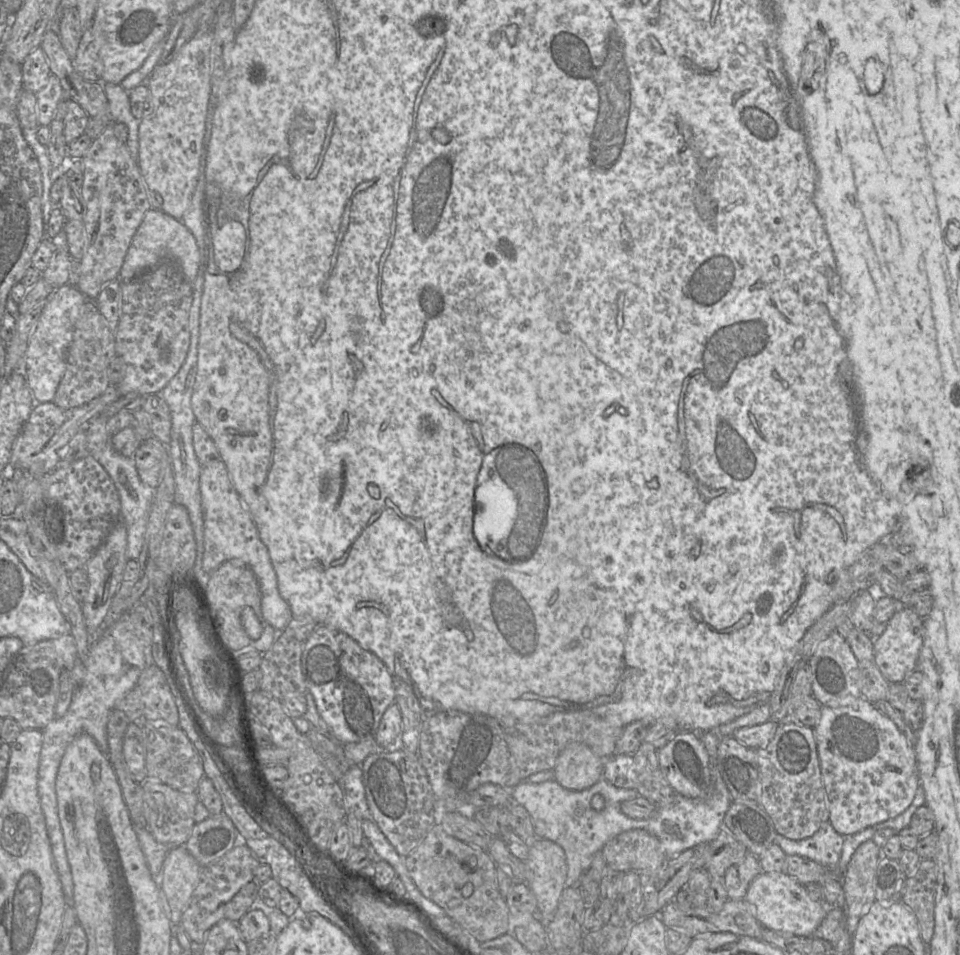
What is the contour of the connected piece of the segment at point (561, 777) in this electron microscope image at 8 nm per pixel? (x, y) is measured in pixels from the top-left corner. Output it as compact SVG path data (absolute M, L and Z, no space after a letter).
M572 742L556 760L555 780L566 789L585 790L602 778L604 762L586 744Z

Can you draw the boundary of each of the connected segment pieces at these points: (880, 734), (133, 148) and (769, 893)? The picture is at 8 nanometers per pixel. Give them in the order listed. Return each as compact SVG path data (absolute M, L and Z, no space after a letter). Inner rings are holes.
M863 696L847 697L833 705L821 705L821 717L813 728L820 771L829 812L828 822L843 837L894 818L912 803L920 778L916 752L893 721Z
M102 81L105 92L110 119L114 123L123 123L128 128L128 136L125 142L129 153L134 161L138 158L138 131L141 120L136 119L131 113L128 91L120 84L106 83Z
M784 872L760 873L750 884L744 900L754 909L755 916L761 925L767 929L808 937L821 924L828 912L828 906L824 902L812 900L805 887Z

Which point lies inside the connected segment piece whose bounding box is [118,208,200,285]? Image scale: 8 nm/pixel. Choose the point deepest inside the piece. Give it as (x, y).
(160, 238)

